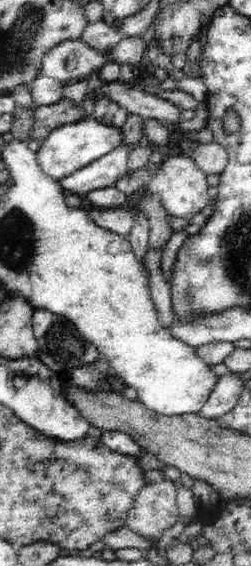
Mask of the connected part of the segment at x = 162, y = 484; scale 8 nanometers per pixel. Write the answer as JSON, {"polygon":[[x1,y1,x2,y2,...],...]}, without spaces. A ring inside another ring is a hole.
{"polygon":[[168,479,146,483,134,498,125,526,156,545,179,515,177,491,175,482]]}

